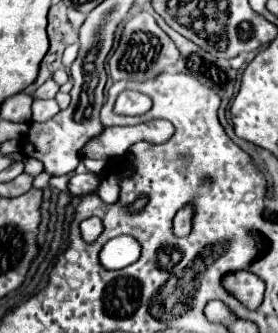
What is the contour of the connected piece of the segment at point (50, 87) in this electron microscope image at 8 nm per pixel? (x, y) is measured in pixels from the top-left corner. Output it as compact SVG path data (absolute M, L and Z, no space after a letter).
M48 79L42 87L38 87L38 89L34 91L32 97L34 97L34 99L54 99L54 95L58 93L58 89L60 89L60 87L58 87L52 79Z

